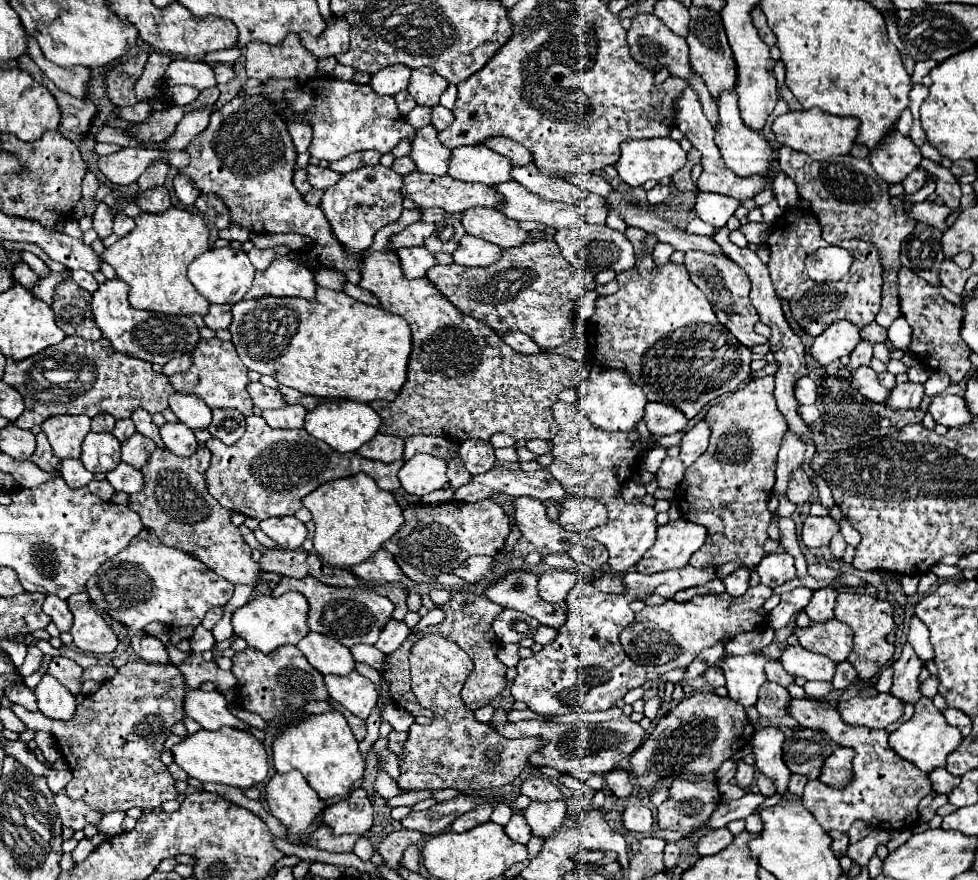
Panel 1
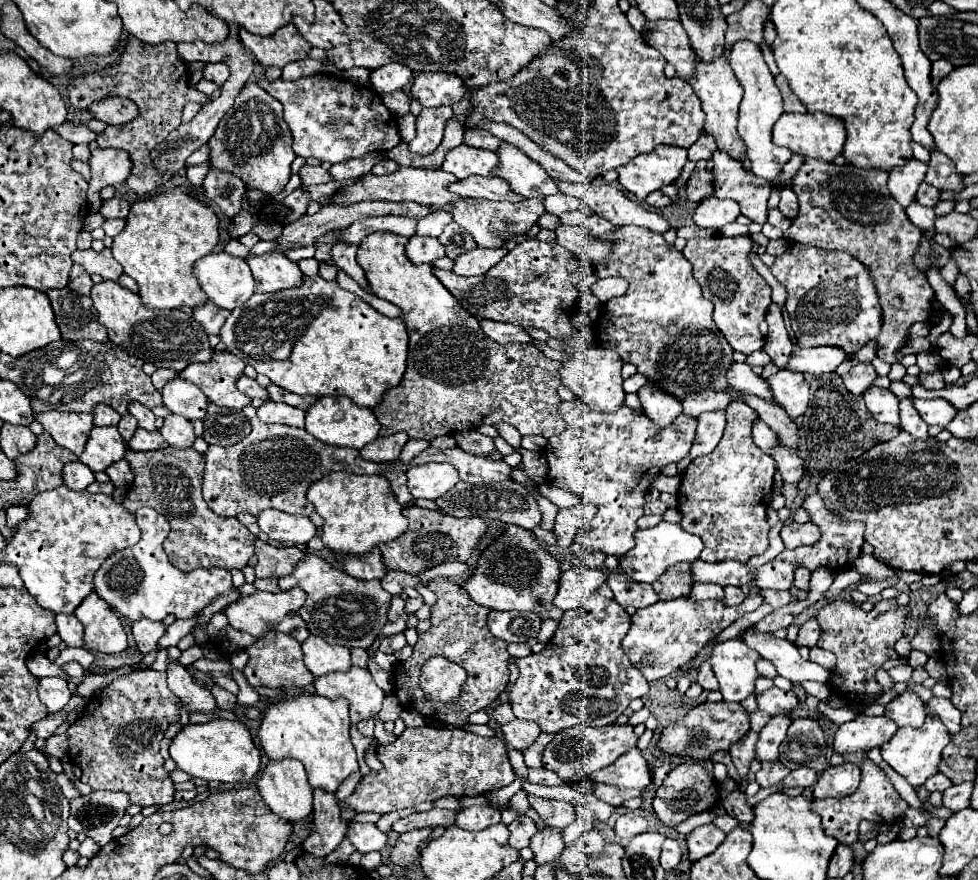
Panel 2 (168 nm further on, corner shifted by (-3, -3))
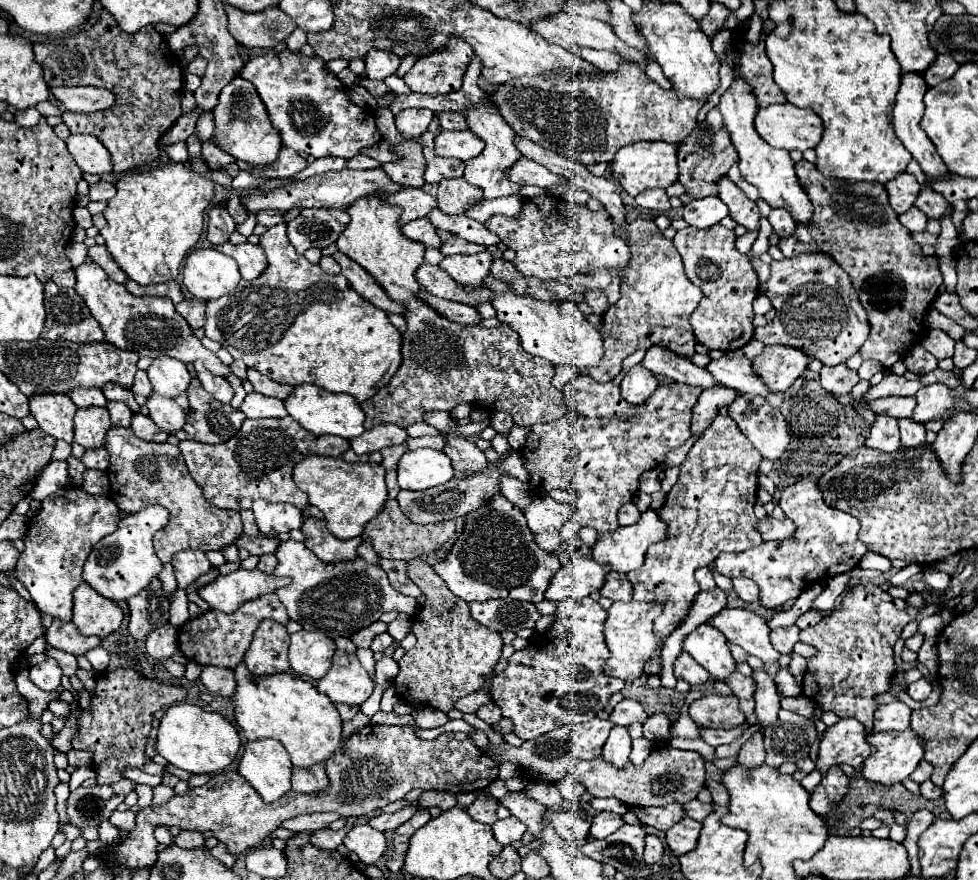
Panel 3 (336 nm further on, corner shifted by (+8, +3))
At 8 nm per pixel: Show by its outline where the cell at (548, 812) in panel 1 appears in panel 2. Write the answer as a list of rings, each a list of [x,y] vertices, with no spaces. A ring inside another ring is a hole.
[[[545,826],[539,828],[537,834],[531,838],[531,850],[535,854],[535,862],[537,864],[545,864],[555,860],[565,848],[563,842],[563,830],[553,828],[553,826]]]

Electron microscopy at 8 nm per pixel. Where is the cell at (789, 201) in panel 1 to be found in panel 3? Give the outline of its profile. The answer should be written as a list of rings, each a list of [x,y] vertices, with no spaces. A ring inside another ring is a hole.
[[[772,210],[768,216],[774,232],[778,234],[778,238],[788,238],[796,232],[796,222],[792,222],[792,216],[788,216],[788,212],[784,210]]]

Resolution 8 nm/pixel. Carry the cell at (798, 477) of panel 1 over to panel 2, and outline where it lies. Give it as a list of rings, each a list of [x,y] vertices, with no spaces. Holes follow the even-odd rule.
[[[781,444],[773,450],[773,458],[777,462],[777,470],[783,476],[785,484],[797,484],[805,470],[803,470],[803,460],[795,454],[795,452],[787,452],[787,448],[783,448]]]

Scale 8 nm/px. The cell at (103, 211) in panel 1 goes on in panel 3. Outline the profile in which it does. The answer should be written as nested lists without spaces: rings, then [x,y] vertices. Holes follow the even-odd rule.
[[[100,180],[90,186],[90,200],[110,200],[116,194],[116,188],[112,182]]]

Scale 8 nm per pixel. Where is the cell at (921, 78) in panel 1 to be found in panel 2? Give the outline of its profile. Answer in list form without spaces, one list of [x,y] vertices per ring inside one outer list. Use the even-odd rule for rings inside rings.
[[[939,60],[939,62],[933,62],[933,68],[931,68],[931,84],[937,86],[939,80],[943,76],[947,76],[947,72],[953,70],[953,64],[947,64],[947,60]]]

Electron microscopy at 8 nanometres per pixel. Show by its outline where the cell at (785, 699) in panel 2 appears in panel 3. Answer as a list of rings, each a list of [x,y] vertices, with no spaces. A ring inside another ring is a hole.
[[[732,672],[728,678],[724,678],[724,682],[734,692],[736,698],[752,698],[752,694],[754,694],[756,684],[752,684],[750,676],[742,676],[740,672]]]

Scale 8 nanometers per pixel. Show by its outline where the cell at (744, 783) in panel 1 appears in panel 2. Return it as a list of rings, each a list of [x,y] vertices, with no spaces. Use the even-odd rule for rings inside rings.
[[[749,730],[749,734],[747,734],[745,740],[739,740],[737,744],[733,744],[729,748],[733,764],[735,764],[735,768],[737,768],[737,772],[739,772],[741,778],[745,778],[749,774],[749,764],[755,758],[755,740],[757,738],[759,738],[759,734],[753,732],[753,730]]]

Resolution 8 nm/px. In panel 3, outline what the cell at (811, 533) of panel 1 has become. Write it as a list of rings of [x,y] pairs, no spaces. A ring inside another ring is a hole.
[[[764,516],[762,520],[758,520],[756,530],[760,532],[762,540],[784,540],[794,532],[794,522],[784,518],[784,520],[776,520],[772,516]]]

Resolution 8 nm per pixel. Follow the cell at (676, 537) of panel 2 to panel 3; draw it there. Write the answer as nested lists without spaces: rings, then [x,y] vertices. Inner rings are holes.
[[[646,510],[632,526],[620,526],[616,532],[602,534],[590,546],[594,560],[610,564],[612,570],[626,574],[644,562],[646,548],[666,538],[666,526],[654,510]]]

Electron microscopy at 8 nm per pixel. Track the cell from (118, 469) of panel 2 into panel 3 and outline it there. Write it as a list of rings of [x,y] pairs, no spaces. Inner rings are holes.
[[[90,448],[84,452],[82,462],[86,468],[98,468],[98,470],[106,470],[110,464],[108,452],[104,448]]]

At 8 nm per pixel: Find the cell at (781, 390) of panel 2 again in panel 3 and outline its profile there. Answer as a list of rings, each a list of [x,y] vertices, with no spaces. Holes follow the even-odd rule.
[[[722,356],[718,360],[712,360],[706,370],[714,376],[714,380],[722,386],[740,390],[740,392],[754,392],[760,394],[764,398],[768,398],[768,402],[772,402],[772,406],[780,406],[784,400],[784,394],[768,394],[768,390],[764,390],[764,384],[752,374],[752,364],[746,356],[740,358],[730,358],[730,356]]]

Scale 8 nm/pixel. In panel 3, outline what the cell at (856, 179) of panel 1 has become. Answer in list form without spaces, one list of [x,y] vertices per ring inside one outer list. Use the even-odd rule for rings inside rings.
[[[806,160],[796,164],[796,174],[806,194],[810,194],[814,218],[810,226],[798,224],[796,234],[784,238],[778,248],[786,258],[822,252],[830,254],[834,262],[840,264],[868,312],[870,334],[860,348],[860,354],[864,360],[878,360],[884,368],[890,368],[922,340],[924,316],[942,286],[936,258],[926,256],[920,250],[920,244],[916,244],[910,232],[898,222],[898,214],[888,204],[884,186],[864,186],[862,182],[850,184],[824,178],[816,166]]]

